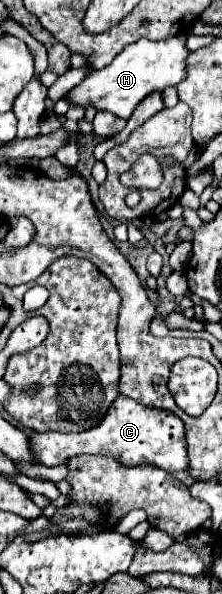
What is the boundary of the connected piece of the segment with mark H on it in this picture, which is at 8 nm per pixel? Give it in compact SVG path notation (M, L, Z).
M179 33L167 41L149 41L139 39L137 43L125 47L111 65L103 69L93 69L77 87L67 93L69 105L95 107L95 111L109 111L121 119L129 119L131 111L151 93L163 91L169 85L177 85L183 81L183 73L187 75L185 59L189 51L185 47L185 33Z

